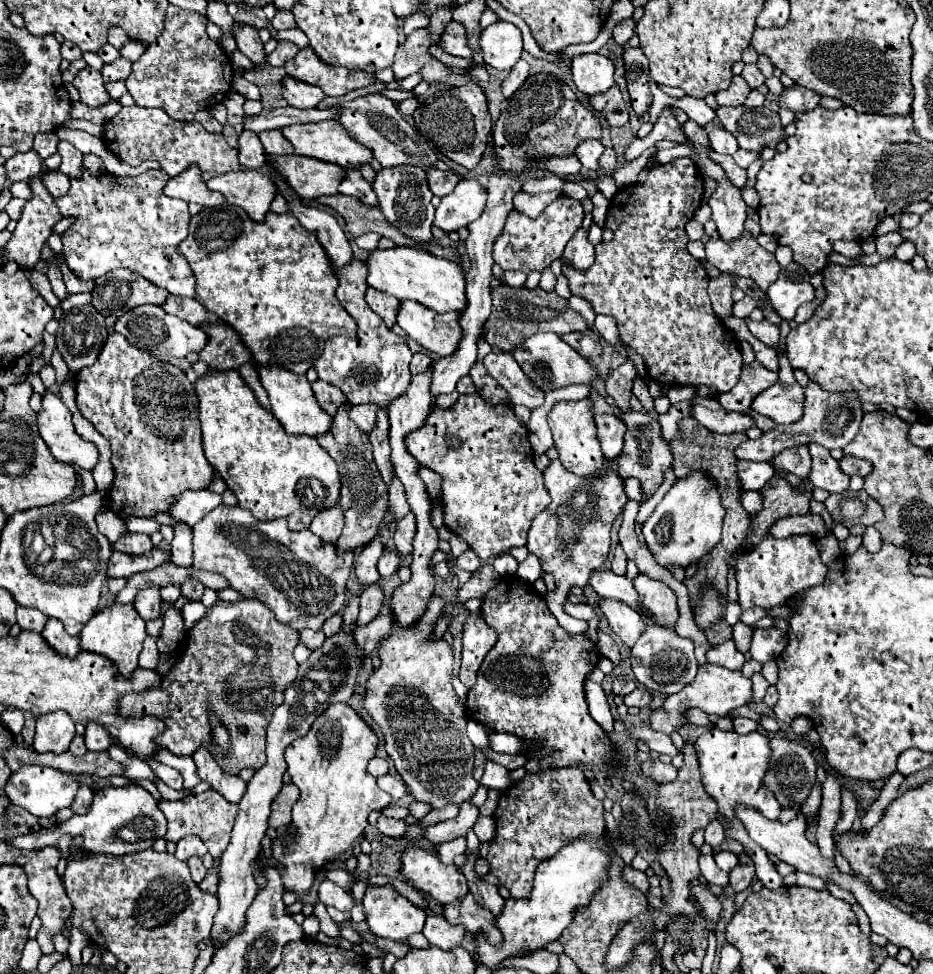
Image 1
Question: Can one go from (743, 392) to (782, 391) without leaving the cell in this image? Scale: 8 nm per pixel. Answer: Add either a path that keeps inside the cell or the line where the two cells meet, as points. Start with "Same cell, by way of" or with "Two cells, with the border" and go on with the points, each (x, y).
Two cells, with the border (751, 410), (754, 397), (779, 381), (778, 372)

